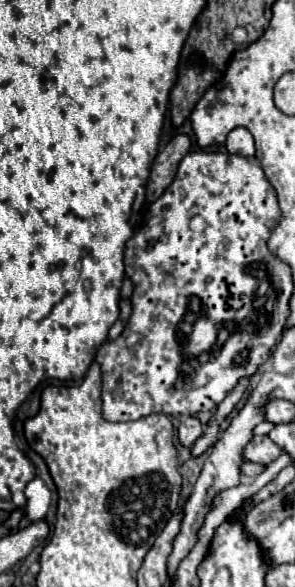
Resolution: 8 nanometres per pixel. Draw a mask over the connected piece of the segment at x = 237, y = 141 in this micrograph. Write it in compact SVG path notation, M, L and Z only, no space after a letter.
M235 128L235 130L231 130L225 144L227 144L227 150L231 154L239 154L239 156L253 156L255 154L253 136L249 134L247 128Z

